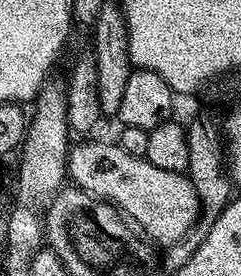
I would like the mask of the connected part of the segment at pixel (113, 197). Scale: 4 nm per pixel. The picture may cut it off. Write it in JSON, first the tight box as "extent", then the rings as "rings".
{"extent":[68,141,201,247],"rings":[[[88,141],[85,145],[73,144],[68,155],[68,177],[75,188],[120,210],[153,246],[167,247],[178,243],[201,216],[200,200],[188,176],[162,171],[162,167],[154,167],[154,163],[146,158],[122,151],[119,143]]]}

